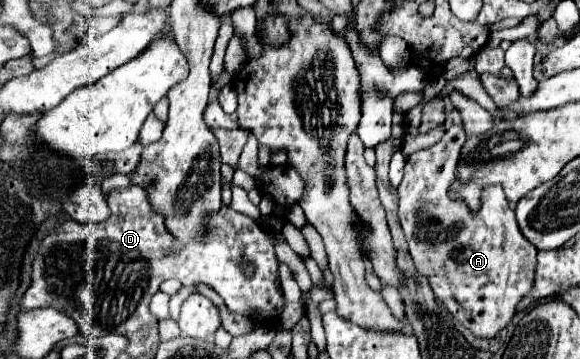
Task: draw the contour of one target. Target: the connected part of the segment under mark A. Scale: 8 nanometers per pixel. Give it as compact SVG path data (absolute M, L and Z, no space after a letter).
M453 124L445 136L431 148L411 154L405 162L403 182L399 184L399 222L405 230L409 242L409 254L415 262L419 274L423 274L435 298L467 328L471 334L483 340L495 338L503 328L507 328L517 314L519 300L531 292L535 284L535 256L537 248L519 232L515 220L515 210L503 194L501 184L491 184L483 190L483 200L477 212L471 212L463 200L451 200L449 190L455 184L455 166L459 166L459 150L465 144L465 130L459 124Z

